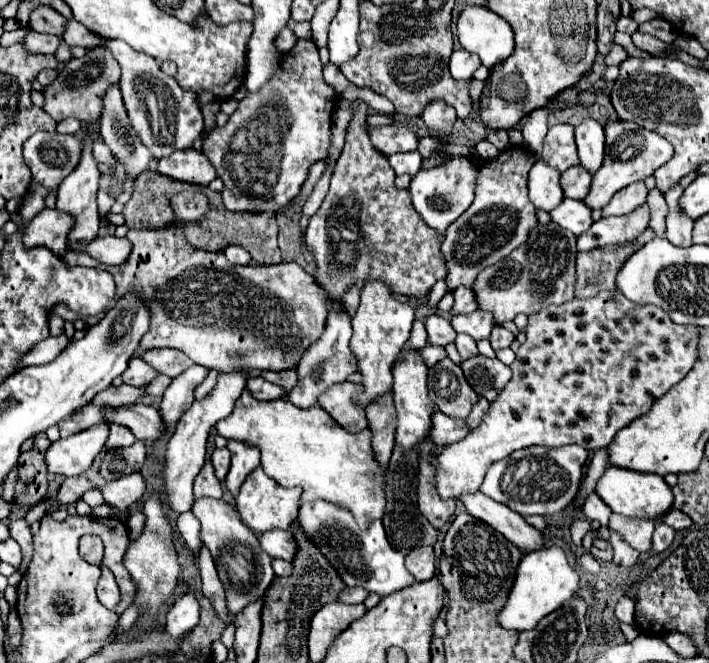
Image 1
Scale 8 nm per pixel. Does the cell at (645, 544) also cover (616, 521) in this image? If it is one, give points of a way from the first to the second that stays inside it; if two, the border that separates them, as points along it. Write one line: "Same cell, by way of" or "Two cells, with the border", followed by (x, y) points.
Same cell, by way of (630, 535)

